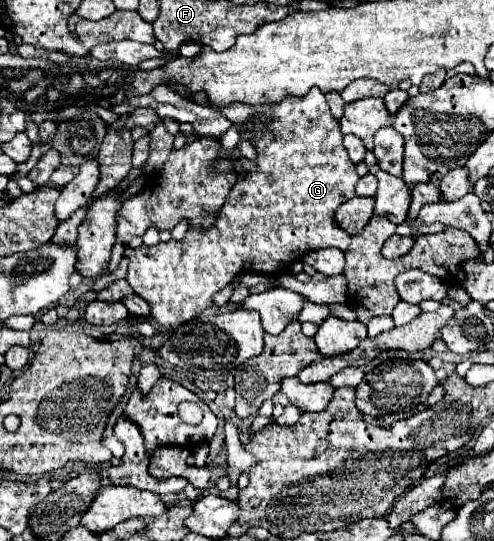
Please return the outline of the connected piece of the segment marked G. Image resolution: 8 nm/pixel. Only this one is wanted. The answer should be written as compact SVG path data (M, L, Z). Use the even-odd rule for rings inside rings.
M314 87L304 97L284 97L280 103L256 105L254 111L256 115L248 119L246 125L250 127L250 143L256 149L256 159L236 159L246 173L236 173L236 183L218 211L216 223L208 229L196 229L192 225L182 241L168 241L152 247L140 245L128 255L130 267L126 281L136 295L148 301L148 319L162 327L178 327L211 308L214 293L222 289L222 283L230 283L238 271L282 275L290 271L294 261L300 261L314 249L340 247L346 251L350 245L350 235L336 223L334 215L342 203L356 195L354 187L360 177L342 145L340 125L332 117L320 89Z

